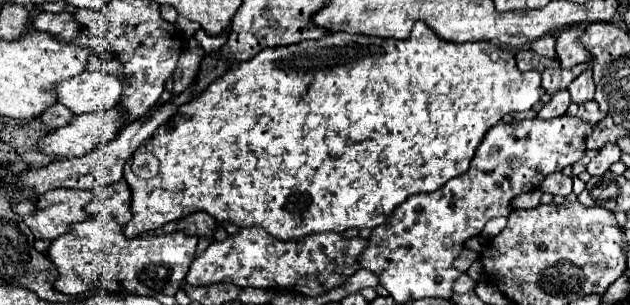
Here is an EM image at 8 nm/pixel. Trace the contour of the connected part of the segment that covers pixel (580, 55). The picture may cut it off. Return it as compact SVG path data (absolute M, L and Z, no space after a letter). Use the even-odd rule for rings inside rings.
M572 26L560 32L558 40L556 40L556 56L562 64L562 68L572 68L576 64L592 64L592 56L588 54L588 50L582 46L582 42L578 42L582 36L582 30Z

